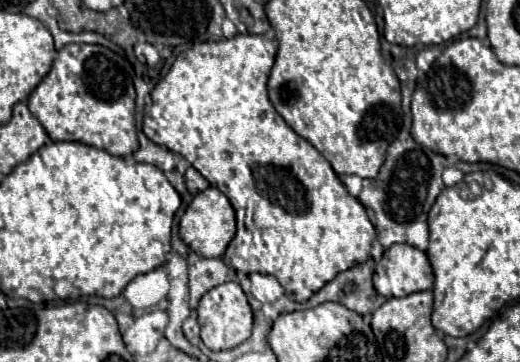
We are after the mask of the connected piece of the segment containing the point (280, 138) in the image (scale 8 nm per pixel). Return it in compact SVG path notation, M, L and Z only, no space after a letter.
M271 28L263 35L235 35L231 39L221 39L215 41L215 43L197 43L193 45L189 51L183 51L173 67L169 69L169 73L155 85L155 89L151 91L151 97L153 97L153 105L151 105L151 115L147 115L143 119L143 133L157 145L163 145L167 147L169 151L175 151L179 155L183 155L205 179L208 180L210 185L216 186L221 193L225 193L233 205L236 213L236 233L233 237L233 241L229 243L223 260L229 267L233 267L235 271L239 273L267 273L267 275L273 275L281 287L287 291L287 297L297 301L297 303L305 303L313 293L317 293L325 283L329 283L337 273L341 271L347 271L349 267L353 267L355 263L361 263L361 261L367 261L369 257L372 243L377 237L375 227L367 219L367 213L365 213L365 207L353 199L345 185L339 181L337 173L331 169L329 161L309 143L305 141L303 137L299 137L285 121L281 115L277 115L275 107L271 105L269 97L267 97L267 79L269 79L269 71L273 67L275 56L277 53L277 41L275 38L275 32Z

